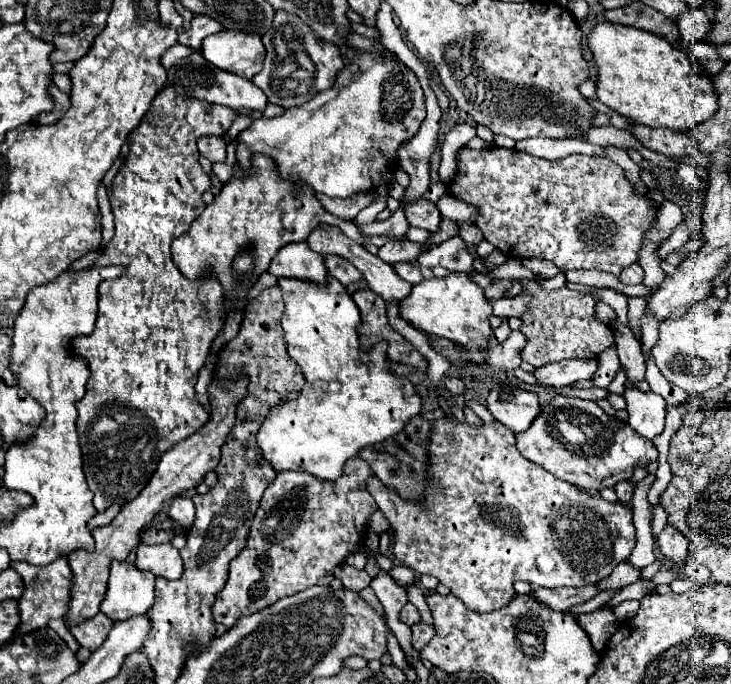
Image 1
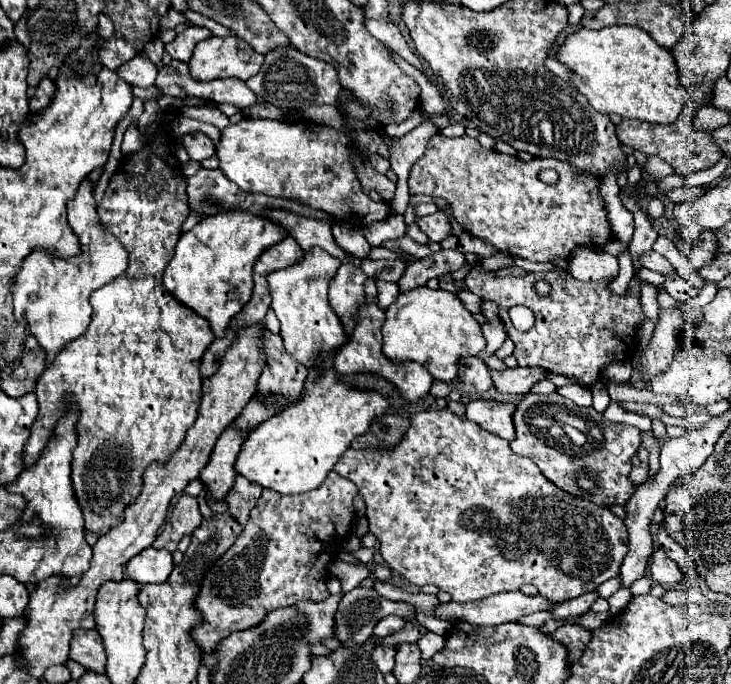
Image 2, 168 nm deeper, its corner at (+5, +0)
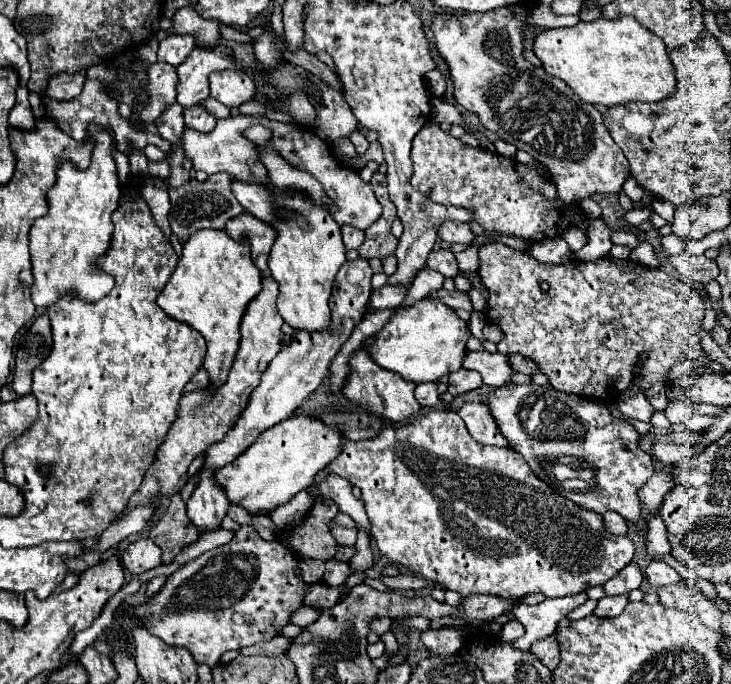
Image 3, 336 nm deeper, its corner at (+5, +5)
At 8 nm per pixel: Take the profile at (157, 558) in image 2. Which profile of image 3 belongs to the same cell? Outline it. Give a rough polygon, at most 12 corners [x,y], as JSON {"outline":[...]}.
{"outline":[[148,538],[122,552],[124,568],[138,576],[160,566],[160,548]]}

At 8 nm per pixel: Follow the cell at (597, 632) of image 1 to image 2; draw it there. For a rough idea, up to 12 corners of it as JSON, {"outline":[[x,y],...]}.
{"outline":[[562,625],[552,637],[568,647],[568,661],[580,657],[592,629]]}

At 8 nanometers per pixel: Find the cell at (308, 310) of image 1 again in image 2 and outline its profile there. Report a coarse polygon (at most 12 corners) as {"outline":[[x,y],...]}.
{"outline":[[320,247],[268,275],[280,337],[308,367],[302,399],[252,431],[236,471],[318,489],[386,415],[334,371],[346,331]]}

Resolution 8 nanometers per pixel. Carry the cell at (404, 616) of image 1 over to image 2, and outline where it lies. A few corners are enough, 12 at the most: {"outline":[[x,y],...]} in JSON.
{"outline":[[396,615],[382,619],[374,627],[378,637],[392,635],[404,627],[406,621]]}

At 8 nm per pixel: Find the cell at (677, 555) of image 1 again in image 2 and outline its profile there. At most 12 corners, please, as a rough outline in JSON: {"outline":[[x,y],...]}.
{"outline":[[662,549],[652,553],[652,579],[672,587],[682,579],[678,565]]}

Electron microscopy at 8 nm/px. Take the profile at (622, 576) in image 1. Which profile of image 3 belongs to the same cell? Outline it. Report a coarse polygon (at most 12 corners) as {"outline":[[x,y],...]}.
{"outline":[[576,596],[518,604],[516,620],[526,634],[512,640],[516,650],[530,650],[536,640],[554,634],[556,622],[588,600]]}

